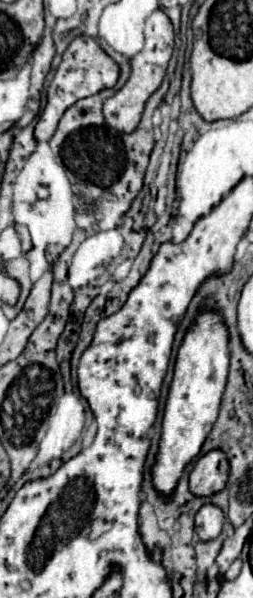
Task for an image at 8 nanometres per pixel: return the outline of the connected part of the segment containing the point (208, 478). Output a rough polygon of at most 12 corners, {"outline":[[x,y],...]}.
{"outline":[[222,450],[202,456],[190,474],[194,496],[222,492],[228,458]]}

